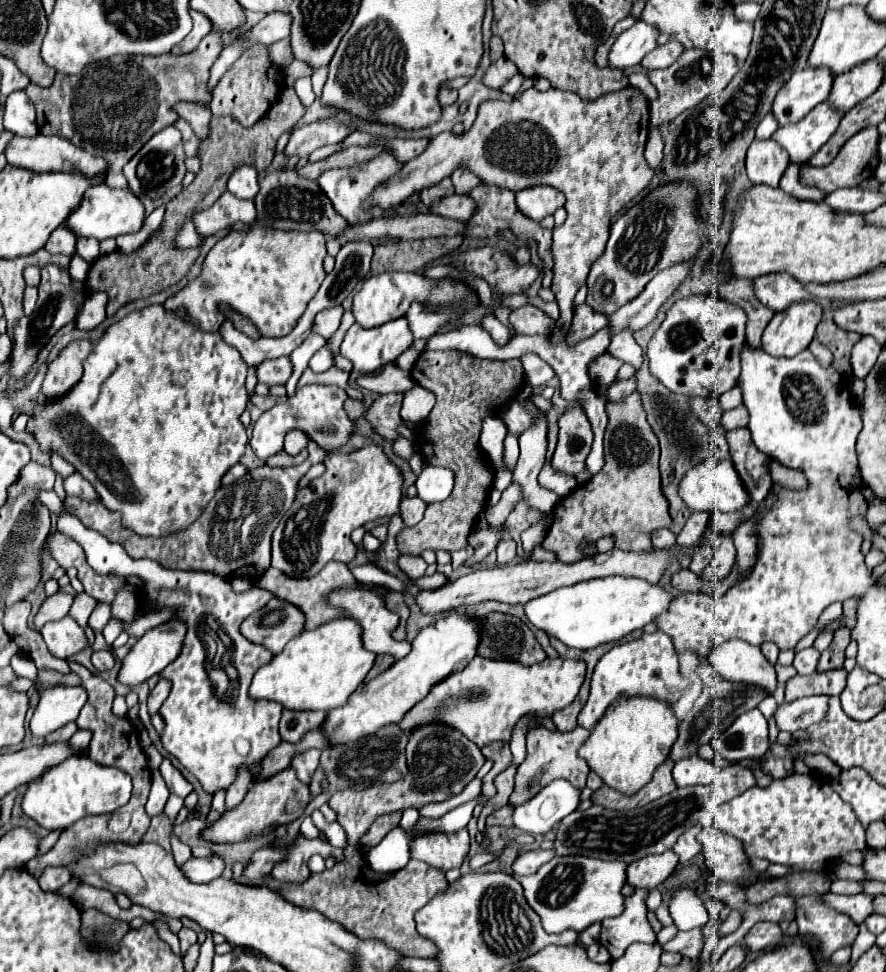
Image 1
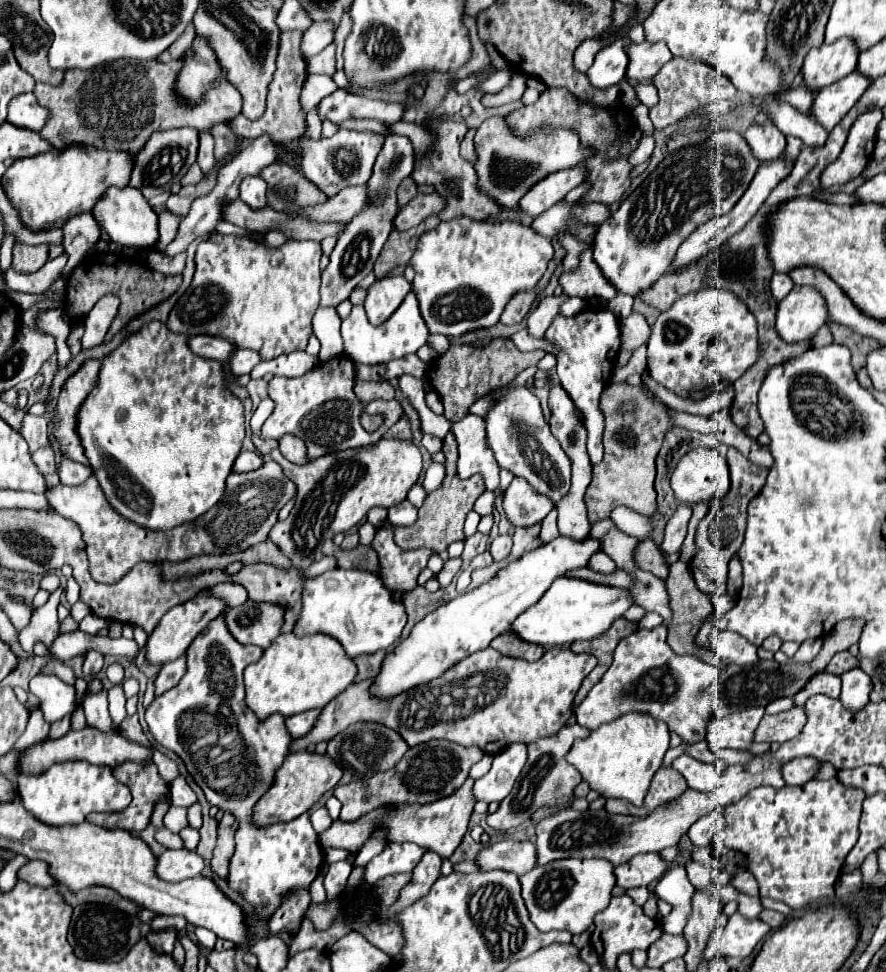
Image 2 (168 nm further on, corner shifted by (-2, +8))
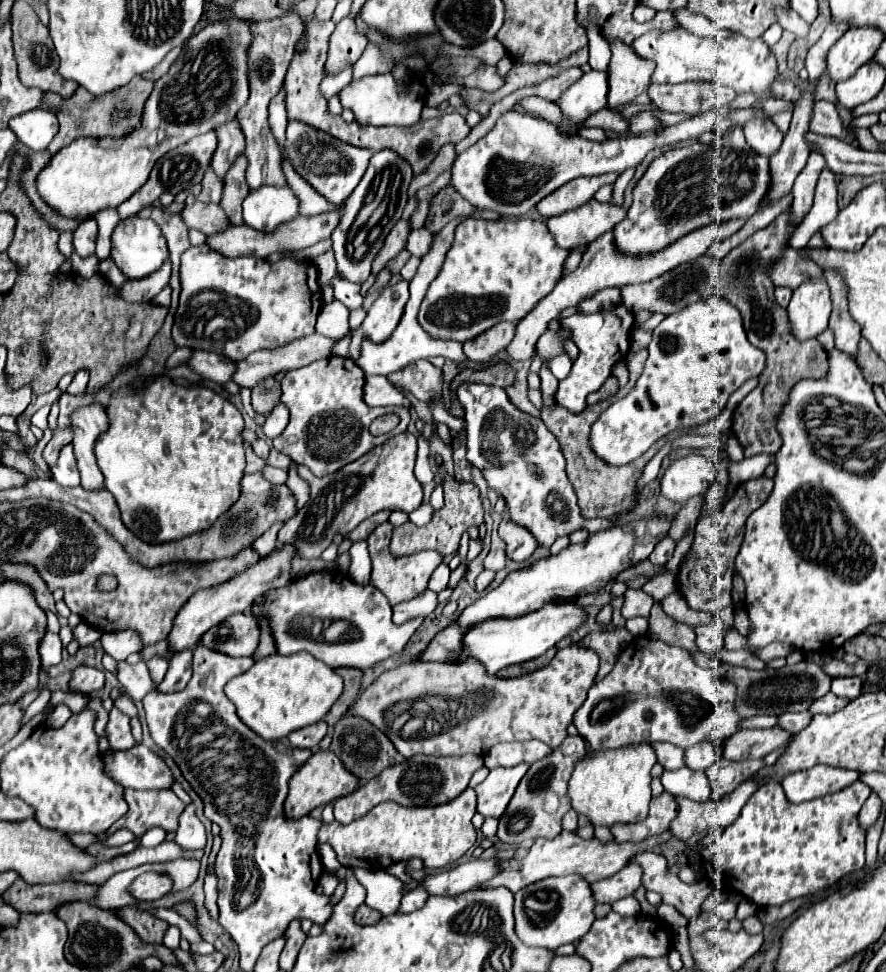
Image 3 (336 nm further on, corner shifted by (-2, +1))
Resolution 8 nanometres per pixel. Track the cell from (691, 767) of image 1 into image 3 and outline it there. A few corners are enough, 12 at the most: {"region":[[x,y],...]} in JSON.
{"region":[[663,771],[665,791],[701,803],[711,799],[705,771]]}

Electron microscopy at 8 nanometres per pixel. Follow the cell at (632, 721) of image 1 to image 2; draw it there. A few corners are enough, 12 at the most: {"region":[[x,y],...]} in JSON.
{"region":[[631,712],[577,740],[567,762],[605,800],[639,806],[667,726]]}

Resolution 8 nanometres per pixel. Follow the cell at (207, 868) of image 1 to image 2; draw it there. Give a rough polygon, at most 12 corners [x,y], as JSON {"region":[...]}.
{"region":[[165,850],[155,874],[167,882],[201,876],[197,852]]}

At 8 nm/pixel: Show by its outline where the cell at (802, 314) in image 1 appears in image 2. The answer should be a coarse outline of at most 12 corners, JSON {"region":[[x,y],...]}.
{"region":[[795,286],[777,310],[787,342],[811,340],[827,322],[813,286]]}

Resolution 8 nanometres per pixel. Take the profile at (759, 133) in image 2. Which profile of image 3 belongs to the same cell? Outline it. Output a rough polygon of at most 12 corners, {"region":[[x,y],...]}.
{"region":[[773,121],[743,127],[747,143],[763,157],[775,155],[783,135]]}

